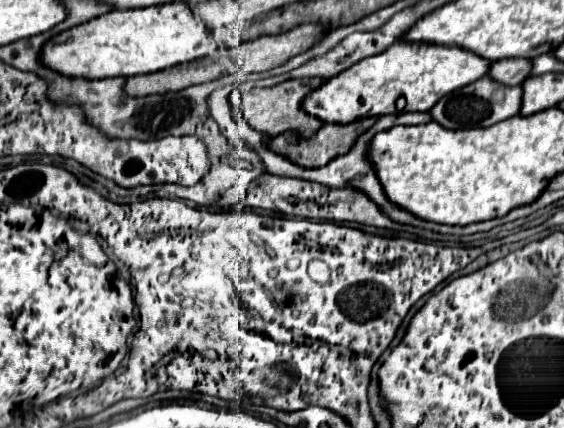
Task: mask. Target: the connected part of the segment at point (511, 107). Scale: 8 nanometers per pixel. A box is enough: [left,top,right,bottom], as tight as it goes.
[430,76,522,130]

